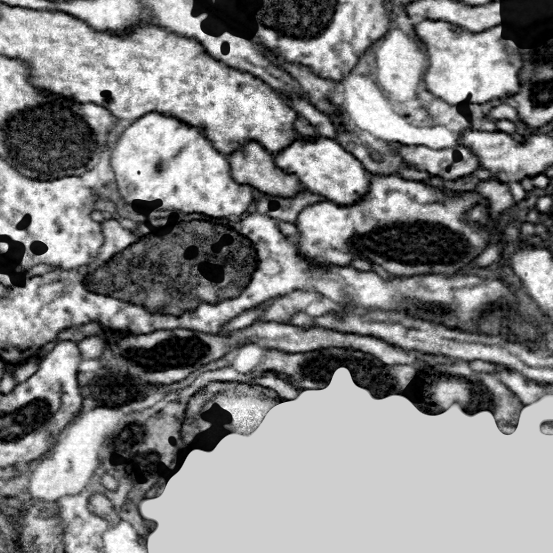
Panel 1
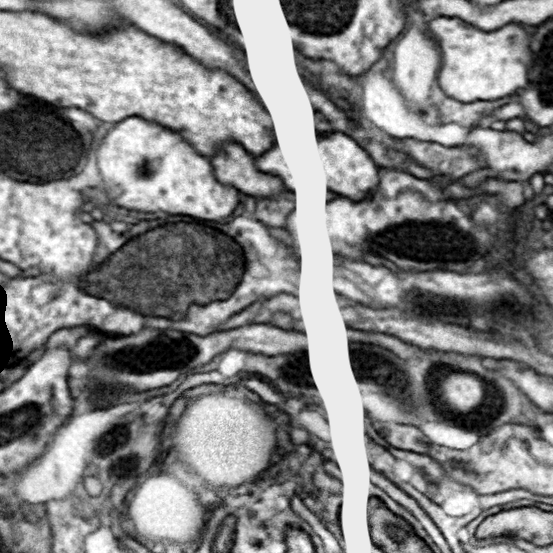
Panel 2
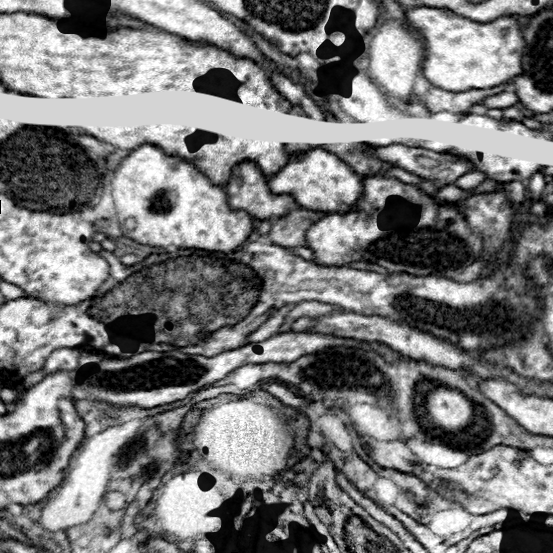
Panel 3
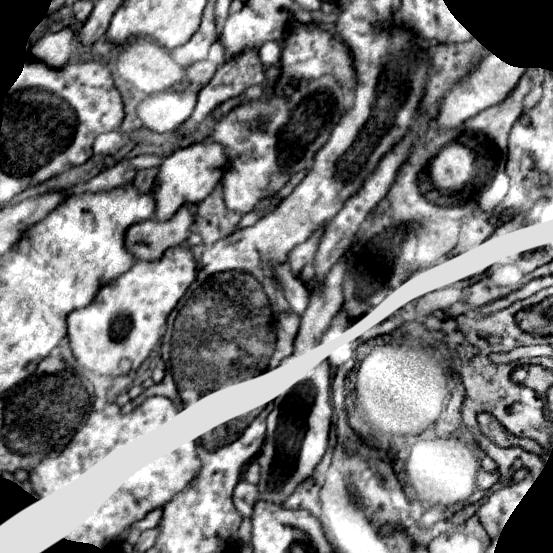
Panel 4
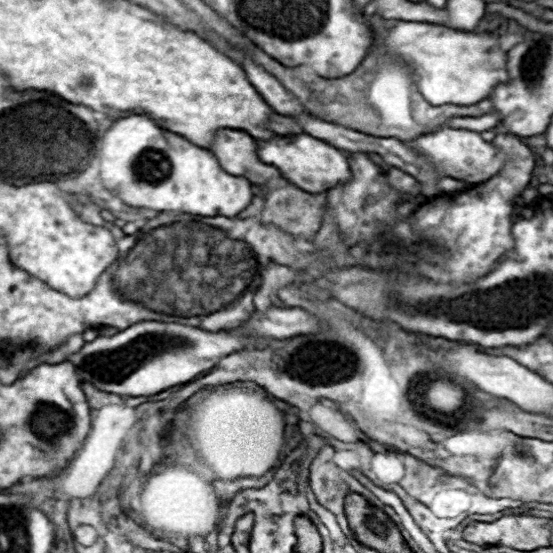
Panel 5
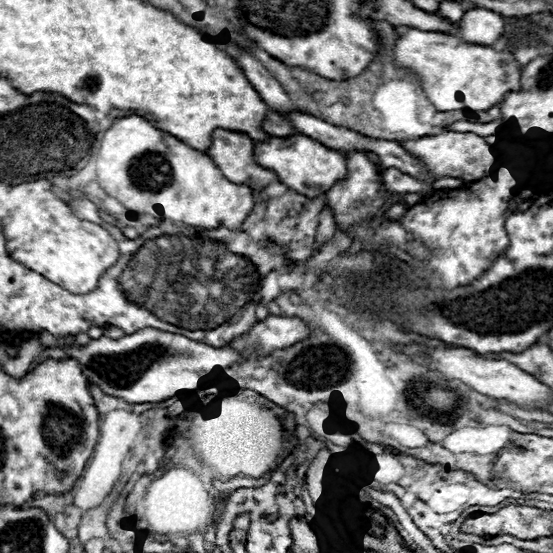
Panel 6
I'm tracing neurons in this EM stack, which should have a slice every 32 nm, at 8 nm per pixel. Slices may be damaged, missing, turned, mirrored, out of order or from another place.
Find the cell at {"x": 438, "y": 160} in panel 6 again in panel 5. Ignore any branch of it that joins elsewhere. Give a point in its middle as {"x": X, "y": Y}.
{"x": 461, "y": 154}

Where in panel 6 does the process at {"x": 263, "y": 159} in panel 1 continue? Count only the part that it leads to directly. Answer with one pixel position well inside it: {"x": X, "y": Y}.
{"x": 235, "y": 155}

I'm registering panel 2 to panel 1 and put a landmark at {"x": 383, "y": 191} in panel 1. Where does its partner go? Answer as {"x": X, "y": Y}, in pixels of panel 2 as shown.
{"x": 395, "y": 189}

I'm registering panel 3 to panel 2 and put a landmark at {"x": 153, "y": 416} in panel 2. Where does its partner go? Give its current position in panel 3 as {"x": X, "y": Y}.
{"x": 169, "y": 426}

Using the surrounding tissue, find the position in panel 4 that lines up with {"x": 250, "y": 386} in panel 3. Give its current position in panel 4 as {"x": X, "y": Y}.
{"x": 351, "y": 351}

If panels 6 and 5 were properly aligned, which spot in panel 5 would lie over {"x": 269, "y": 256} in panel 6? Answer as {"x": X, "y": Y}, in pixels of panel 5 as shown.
{"x": 268, "y": 245}

